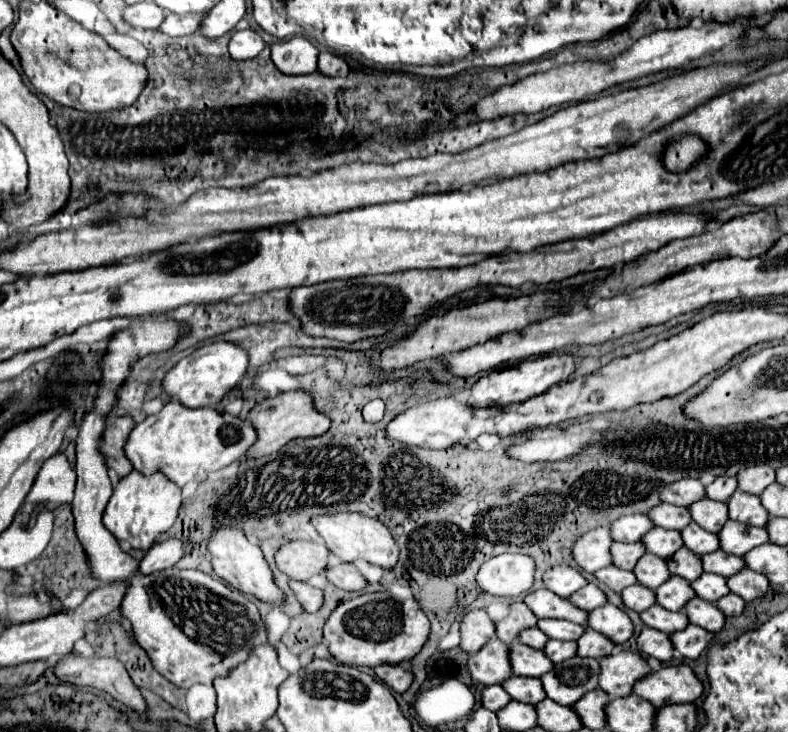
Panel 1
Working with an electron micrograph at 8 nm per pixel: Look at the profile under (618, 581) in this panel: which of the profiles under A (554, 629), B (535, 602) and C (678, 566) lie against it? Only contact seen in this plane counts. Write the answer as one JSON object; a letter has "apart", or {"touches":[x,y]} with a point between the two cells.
{"A":"apart","B":"apart","C":"apart"}

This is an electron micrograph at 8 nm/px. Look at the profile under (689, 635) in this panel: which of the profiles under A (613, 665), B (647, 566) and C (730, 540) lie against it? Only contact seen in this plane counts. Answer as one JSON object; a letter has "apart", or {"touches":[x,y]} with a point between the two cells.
{"A":"apart","B":"apart","C":"apart"}

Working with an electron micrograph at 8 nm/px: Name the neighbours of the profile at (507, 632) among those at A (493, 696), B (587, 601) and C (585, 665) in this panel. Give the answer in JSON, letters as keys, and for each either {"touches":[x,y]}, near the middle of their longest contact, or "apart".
{"A":"apart","B":"apart","C":"apart"}

